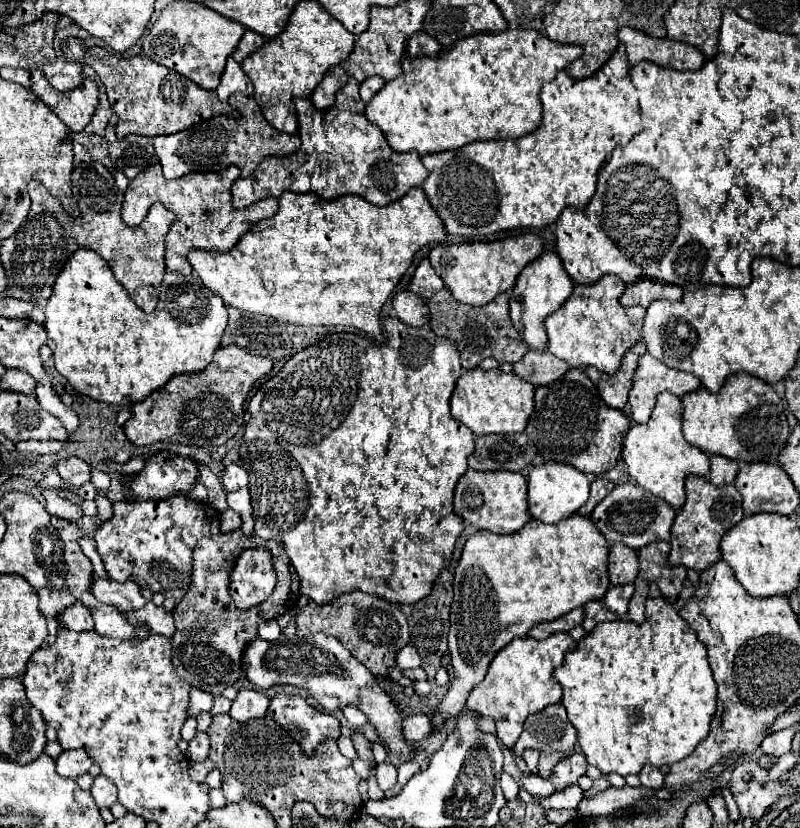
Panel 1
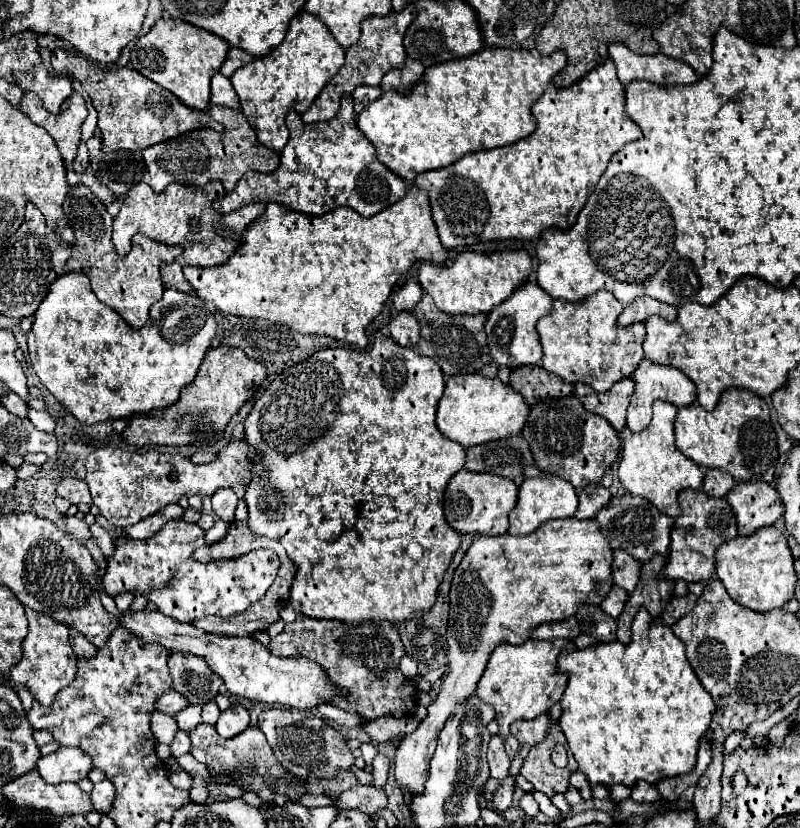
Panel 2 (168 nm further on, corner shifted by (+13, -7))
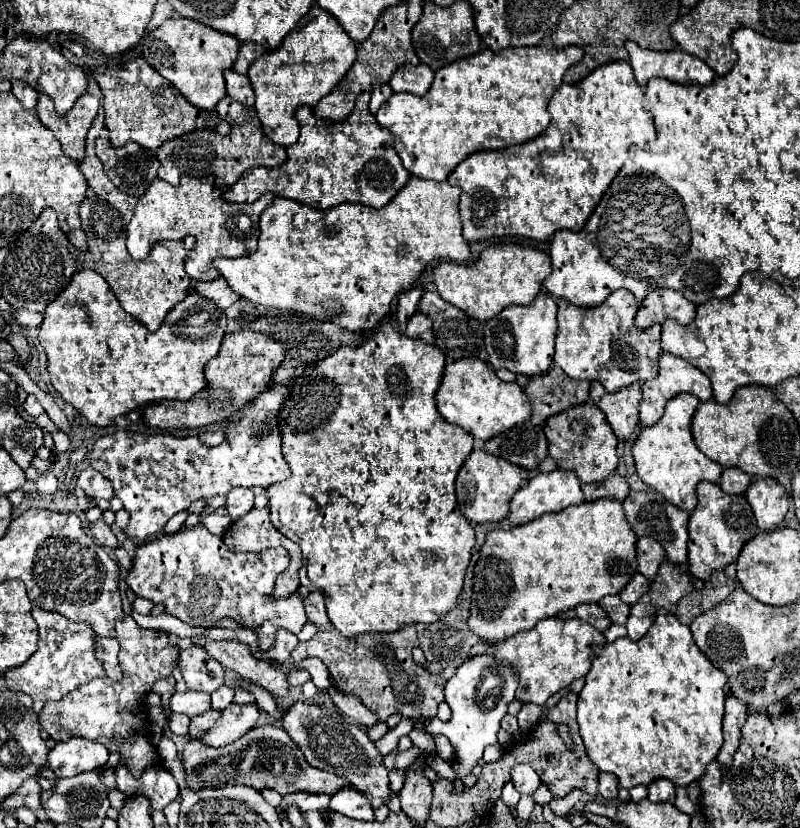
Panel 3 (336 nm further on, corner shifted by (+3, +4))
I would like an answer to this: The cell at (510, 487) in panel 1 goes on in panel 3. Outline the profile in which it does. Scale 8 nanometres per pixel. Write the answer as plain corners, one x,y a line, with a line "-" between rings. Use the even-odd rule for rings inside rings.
474,450
462,464
456,478
456,500
460,512
472,522
502,522
510,514
510,500
528,480
528,472
484,450

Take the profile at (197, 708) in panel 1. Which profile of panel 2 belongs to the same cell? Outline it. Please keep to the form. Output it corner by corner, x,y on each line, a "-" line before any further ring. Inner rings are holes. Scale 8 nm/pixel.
170,689
170,693
164,693
162,697
158,697
158,703
156,703
156,709
174,717
178,711
182,711
186,705
190,705
180,693
176,693
174,689

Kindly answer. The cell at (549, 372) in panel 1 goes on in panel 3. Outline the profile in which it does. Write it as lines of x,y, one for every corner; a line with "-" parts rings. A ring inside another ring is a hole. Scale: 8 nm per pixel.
556,364
546,374
532,376
524,390
532,402
532,422
540,426
544,424
544,418
588,400
588,390
588,380
568,378

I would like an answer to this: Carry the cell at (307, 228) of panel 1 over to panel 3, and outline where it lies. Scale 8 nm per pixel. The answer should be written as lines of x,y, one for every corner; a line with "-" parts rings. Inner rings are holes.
412,176
410,182
404,186
404,190
400,190
400,194
396,194
384,208
368,208
364,204
340,204
336,208
330,210
316,210
312,206
304,206
296,200
290,198
282,198
276,196
272,206
268,206
264,210
264,214
260,216
260,236
258,236
258,250
254,254
248,256
240,256
240,258
224,258
218,256
212,266
220,272
220,276
224,276
224,280
228,282
228,286
242,298
248,298
254,304
262,304
262,306
272,306
272,308
284,308
284,310
294,310
300,314
308,314
316,320
324,320
324,322
334,322
346,330
374,330
378,326
378,322
384,318
384,314
388,314
390,304
394,300
396,294
408,290
418,276
422,274
422,270
432,262
432,260
454,260
454,262
464,262
470,256
470,248
466,244
466,240
462,238
462,226
460,226
460,214
458,214
458,196
460,190
456,186
450,186
448,182
436,182
436,180
424,180
424,178
416,178

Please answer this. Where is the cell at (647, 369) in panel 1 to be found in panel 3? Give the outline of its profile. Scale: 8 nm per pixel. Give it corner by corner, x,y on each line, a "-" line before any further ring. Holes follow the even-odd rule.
660,354
660,370
658,370
658,376
650,378
648,382
642,384
642,402
640,402
640,422
644,426
650,426
650,424
656,424
658,418
664,414
664,406
666,402
676,396
676,394
682,394
682,392
690,392
694,396
698,396
700,400
710,400
712,398
712,386
710,386
710,378
696,366
692,366
690,362
686,362
684,358
678,358
678,356
672,356
672,354

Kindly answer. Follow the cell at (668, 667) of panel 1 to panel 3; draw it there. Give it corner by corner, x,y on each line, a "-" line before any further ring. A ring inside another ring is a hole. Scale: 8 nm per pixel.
660,612
654,620
654,624
650,626
650,630
638,640
630,640
626,638
618,638
612,644
604,644
604,646
592,646
594,650
594,660
592,660
592,668
586,674
586,684
582,688
582,692
578,694
578,724
580,724
580,736
584,740
586,752
590,756
590,760
602,770
602,772
610,772
618,778
618,786
620,788
632,788
638,784
650,784
652,780
658,778
666,778
670,782
674,782
676,786
688,786
690,782
696,782
700,778
700,774
704,774
706,766
716,758
720,746
722,746
722,716
724,716
724,684
726,684
726,674
722,670
716,670
708,658
704,658
704,654
698,650
692,632
686,624
680,624
678,618
670,612

